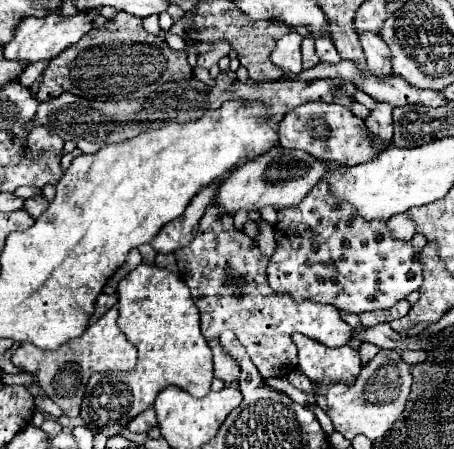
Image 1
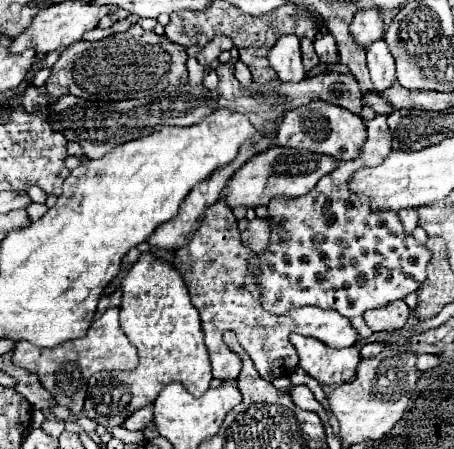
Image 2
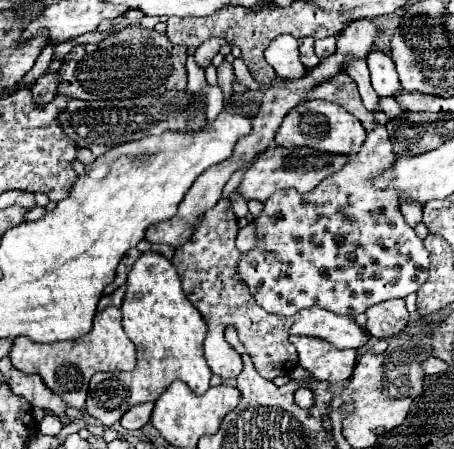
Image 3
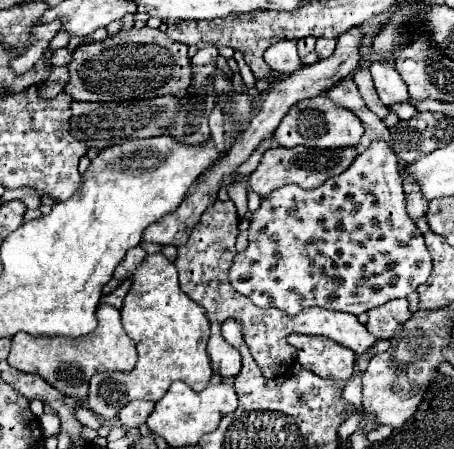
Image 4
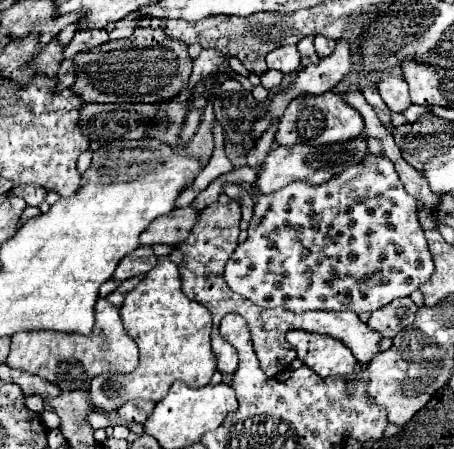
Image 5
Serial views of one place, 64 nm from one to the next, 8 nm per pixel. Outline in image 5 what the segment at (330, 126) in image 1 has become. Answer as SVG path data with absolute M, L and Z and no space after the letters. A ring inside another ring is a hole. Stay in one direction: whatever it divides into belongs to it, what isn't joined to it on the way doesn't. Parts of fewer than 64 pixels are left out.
M324 92L320 96L298 96L290 102L286 114L280 118L278 132L276 132L276 144L280 146L296 146L296 144L308 144L308 146L326 146L326 144L340 144L354 140L364 132L364 120L362 116L352 110L338 94Z

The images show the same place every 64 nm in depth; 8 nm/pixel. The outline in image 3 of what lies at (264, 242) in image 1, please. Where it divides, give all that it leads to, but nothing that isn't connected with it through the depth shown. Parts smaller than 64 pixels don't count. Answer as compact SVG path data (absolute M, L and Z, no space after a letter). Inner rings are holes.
M248 222L248 226L244 226L244 228L238 232L236 246L238 246L240 252L250 252L258 242L260 242L260 238L258 238L258 234L256 234L256 226L254 226L254 222Z

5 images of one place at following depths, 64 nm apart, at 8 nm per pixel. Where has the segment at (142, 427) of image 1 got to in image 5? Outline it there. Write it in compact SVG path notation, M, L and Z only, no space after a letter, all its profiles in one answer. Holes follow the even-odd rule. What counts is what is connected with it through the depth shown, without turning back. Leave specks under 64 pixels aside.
M128 400L126 404L122 404L118 408L118 416L122 418L122 422L130 424L130 422L146 422L146 418L152 414L154 410L154 402L152 400Z

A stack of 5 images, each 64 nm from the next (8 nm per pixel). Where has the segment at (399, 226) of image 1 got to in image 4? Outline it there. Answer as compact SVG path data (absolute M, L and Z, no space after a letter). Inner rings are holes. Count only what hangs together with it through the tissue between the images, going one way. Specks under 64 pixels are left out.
M404 182L404 192L406 192L406 212L414 222L418 222L418 218L422 218L426 214L428 200L422 198L420 188L412 182Z

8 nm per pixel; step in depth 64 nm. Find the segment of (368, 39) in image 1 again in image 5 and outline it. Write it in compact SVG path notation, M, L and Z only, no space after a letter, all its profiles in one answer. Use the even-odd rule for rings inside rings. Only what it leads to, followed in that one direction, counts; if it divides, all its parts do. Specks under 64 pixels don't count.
M382 76L378 80L378 92L392 112L406 110L412 102L408 96L408 84L400 76Z

